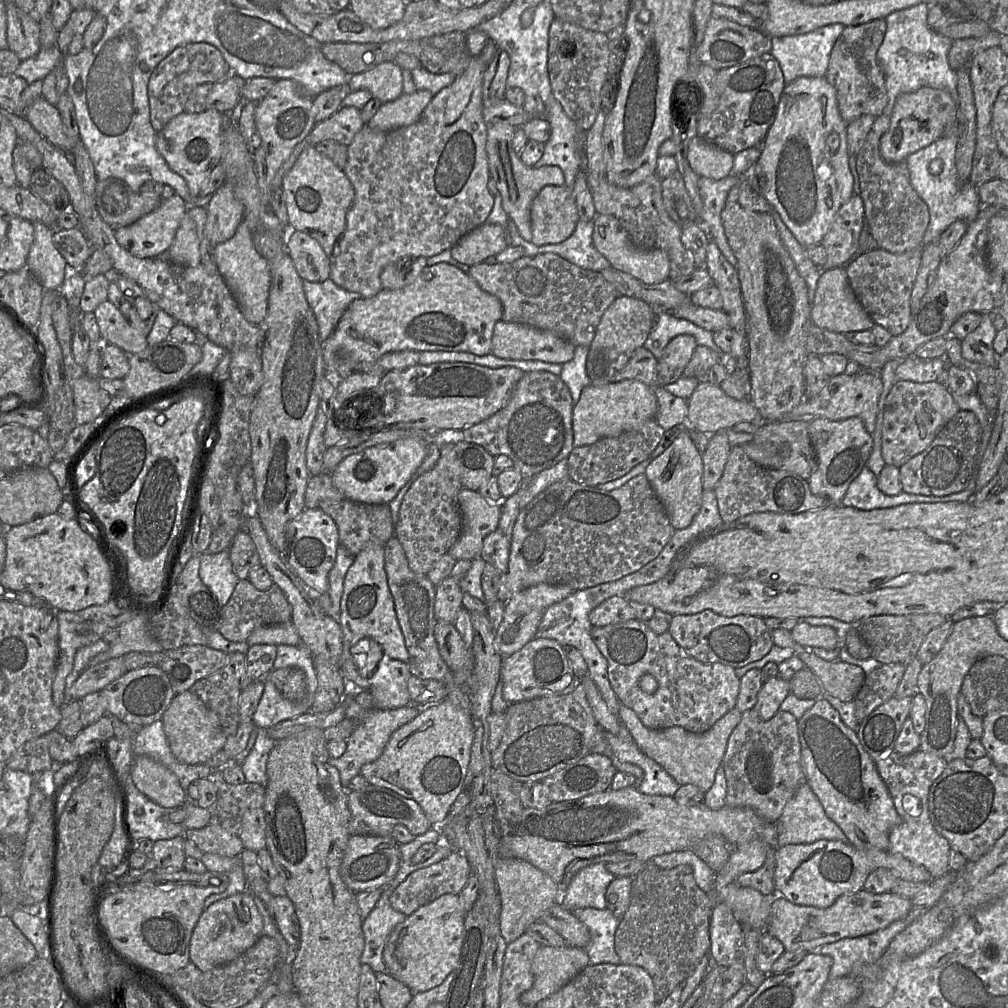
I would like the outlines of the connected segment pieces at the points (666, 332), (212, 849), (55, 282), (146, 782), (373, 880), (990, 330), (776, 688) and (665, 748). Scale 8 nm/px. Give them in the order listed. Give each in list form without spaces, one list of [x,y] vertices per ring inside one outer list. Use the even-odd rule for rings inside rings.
[[[657,310],[653,328],[643,346],[658,360],[661,358],[667,344],[674,337],[682,334],[692,335],[698,346],[706,346],[723,355],[713,340],[712,331],[697,326],[689,320],[677,318],[667,312],[667,310]]]
[[[209,823],[201,829],[187,829],[185,839],[194,842],[204,853],[213,853],[226,857],[238,857],[244,850],[243,843],[239,836],[229,833],[220,824]]]
[[[34,222],[34,241],[26,265],[46,290],[59,290],[70,272],[65,258],[53,243],[55,228]]]
[[[135,756],[131,778],[137,789],[163,808],[178,808],[190,800],[177,776],[160,762],[146,756]]]
[[[372,834],[351,835],[340,867],[340,875],[354,893],[374,888],[383,889],[397,874],[400,862],[399,844],[392,837]]]
[[[992,313],[982,314],[979,326],[961,341],[962,355],[968,361],[997,366],[1000,355],[993,349],[997,330],[992,321]]]
[[[778,676],[770,678],[763,683],[752,709],[761,720],[770,720],[779,711],[781,703],[790,693],[789,681]]]
[[[623,705],[620,706],[617,716],[642,753],[657,762],[680,786],[692,784],[705,793],[714,783],[716,771],[725,755],[729,736],[739,724],[741,714],[734,707],[703,733],[688,732],[679,726],[661,730],[647,728],[633,710]]]

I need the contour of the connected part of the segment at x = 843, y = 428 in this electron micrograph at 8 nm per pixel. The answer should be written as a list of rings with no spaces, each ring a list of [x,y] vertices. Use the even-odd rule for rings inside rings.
[[[859,417],[844,420],[805,418],[808,433],[814,448],[814,470],[807,482],[811,492],[825,497],[830,504],[841,505],[841,501],[853,480],[862,471],[871,454],[873,440]]]

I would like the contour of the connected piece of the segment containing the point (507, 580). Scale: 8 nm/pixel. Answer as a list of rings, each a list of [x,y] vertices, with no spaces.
[[[645,473],[614,490],[579,484],[571,478],[555,482],[519,512],[510,541],[508,570],[501,575],[498,599],[507,602],[519,591],[540,583],[567,585],[576,591],[618,580],[655,559],[674,531]]]

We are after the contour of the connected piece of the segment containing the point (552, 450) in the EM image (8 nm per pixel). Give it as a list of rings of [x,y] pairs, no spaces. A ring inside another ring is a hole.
[[[527,371],[500,410],[462,430],[463,440],[481,445],[493,456],[508,456],[523,477],[534,477],[568,458],[574,448],[573,407],[570,390],[559,375],[548,371]]]

